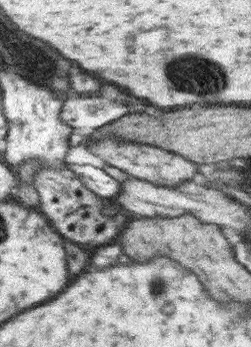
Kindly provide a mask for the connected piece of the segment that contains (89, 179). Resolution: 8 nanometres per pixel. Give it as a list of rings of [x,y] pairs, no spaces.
[[[66,163],[65,167],[74,170],[81,177],[83,183],[99,196],[110,198],[113,201],[122,191],[122,183],[116,181],[114,177],[110,177],[104,169],[99,169],[89,164],[77,165]]]

